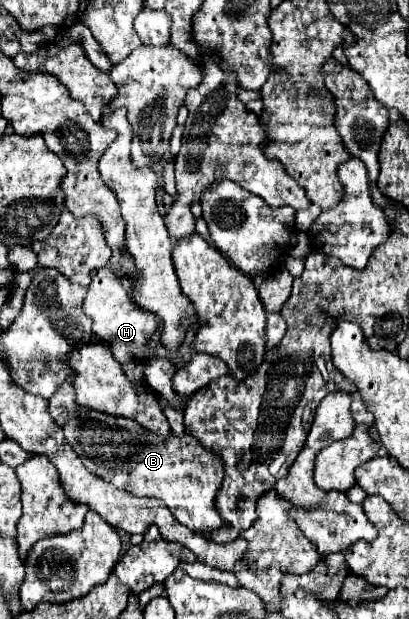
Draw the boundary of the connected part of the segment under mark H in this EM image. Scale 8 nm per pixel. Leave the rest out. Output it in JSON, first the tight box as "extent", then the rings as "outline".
{"extent":[83,267,157,363],"outline":[[[109,267],[91,271],[91,285],[89,285],[87,297],[83,301],[83,313],[93,321],[93,335],[101,343],[111,347],[111,353],[115,355],[115,359],[119,363],[143,359],[143,347],[147,345],[147,341],[151,339],[151,335],[157,327],[155,315],[131,305],[123,283],[111,273]]]}

